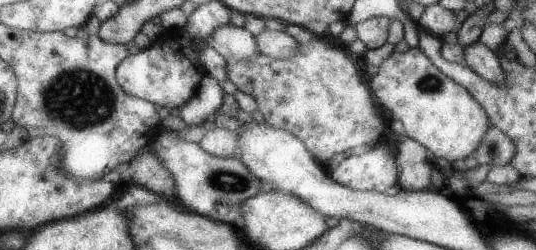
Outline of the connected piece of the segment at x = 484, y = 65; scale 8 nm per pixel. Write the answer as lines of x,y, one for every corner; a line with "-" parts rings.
476,40
463,47
464,64
493,84
503,84
503,69
495,52

